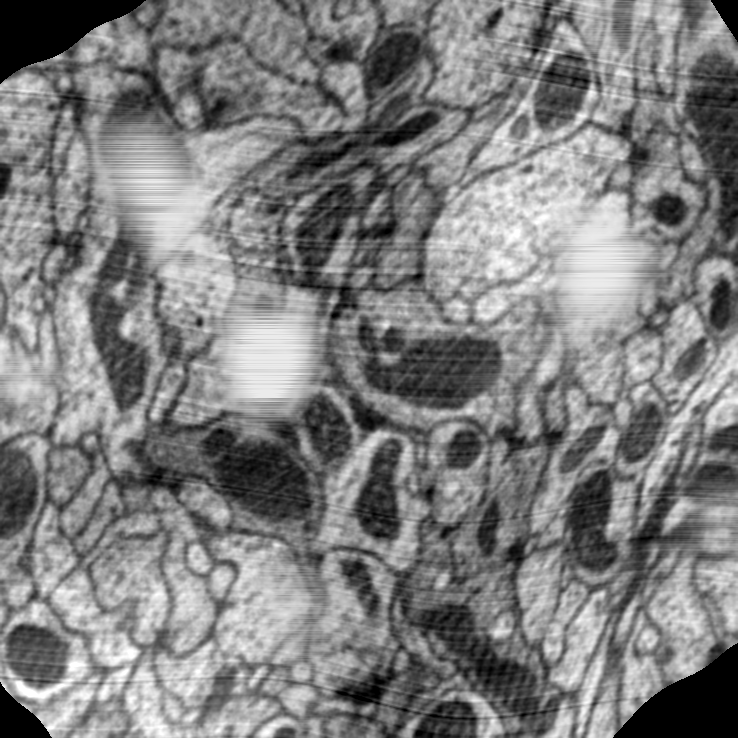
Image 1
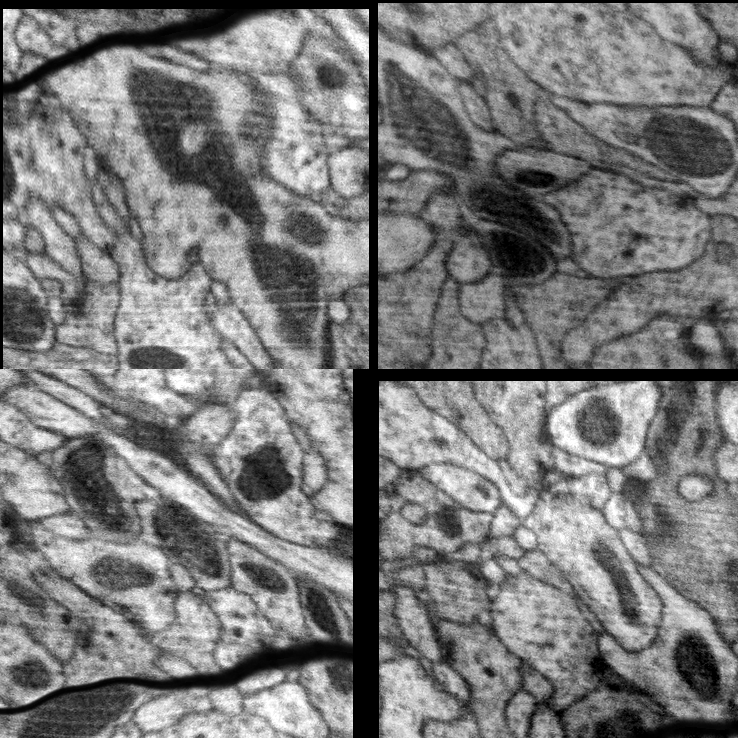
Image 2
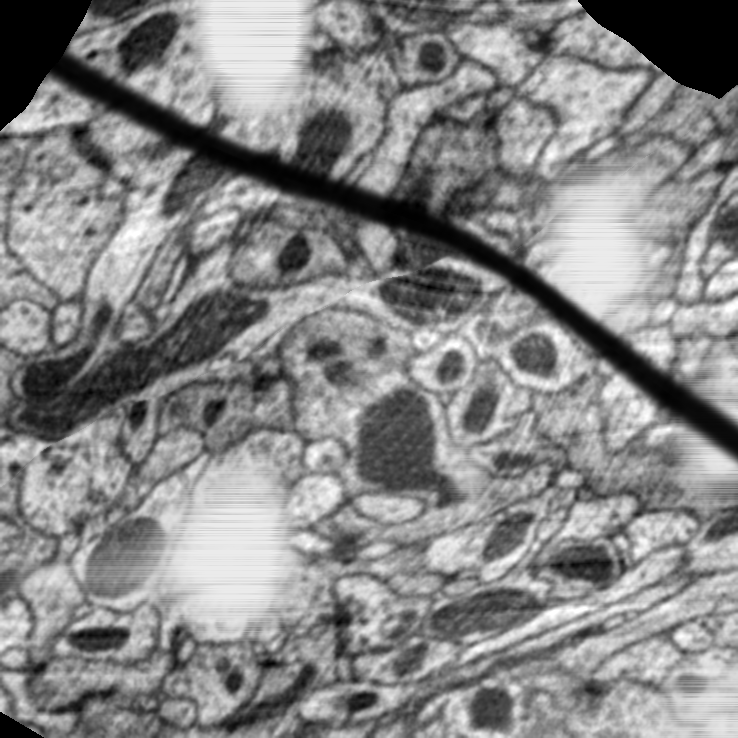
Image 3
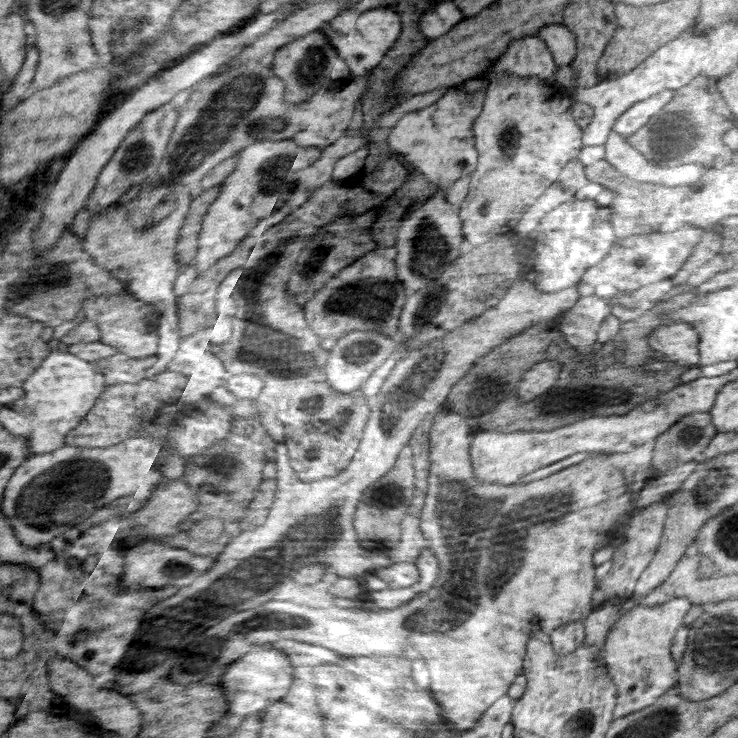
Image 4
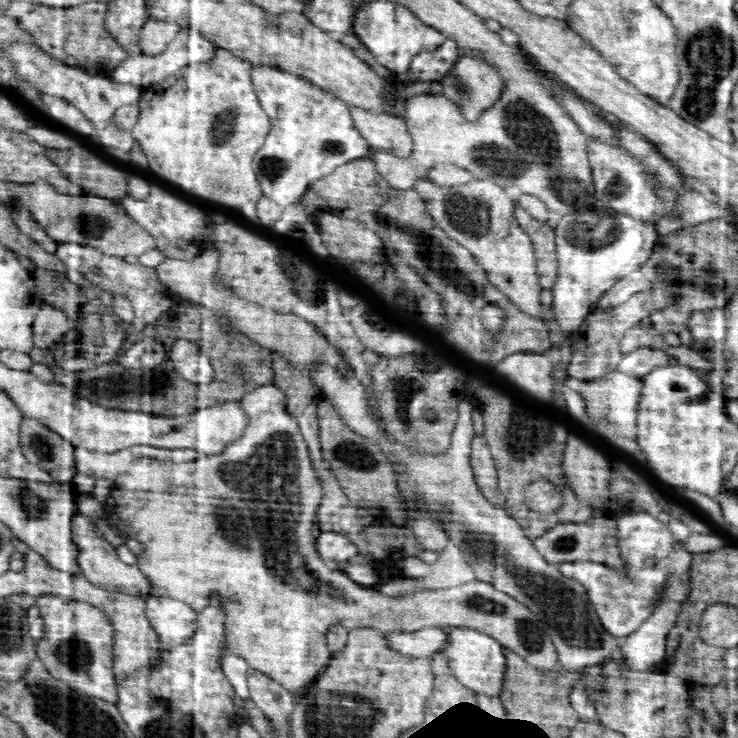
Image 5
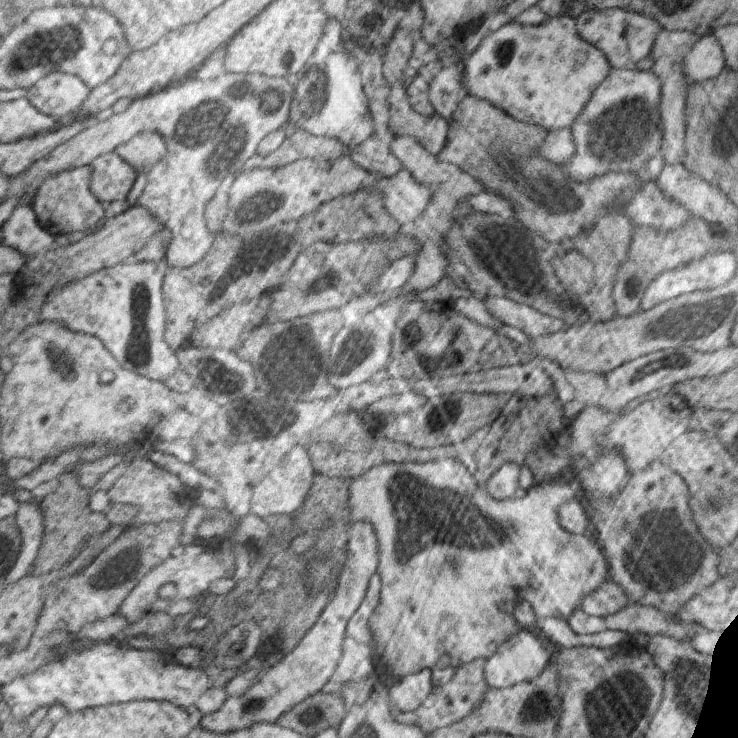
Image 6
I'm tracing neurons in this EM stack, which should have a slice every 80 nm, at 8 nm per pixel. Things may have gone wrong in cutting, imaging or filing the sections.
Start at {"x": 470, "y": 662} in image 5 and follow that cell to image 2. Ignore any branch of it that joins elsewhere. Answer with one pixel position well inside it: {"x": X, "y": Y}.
{"x": 480, "y": 303}

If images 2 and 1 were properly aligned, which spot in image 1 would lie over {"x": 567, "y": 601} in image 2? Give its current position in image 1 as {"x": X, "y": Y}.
{"x": 300, "y": 612}

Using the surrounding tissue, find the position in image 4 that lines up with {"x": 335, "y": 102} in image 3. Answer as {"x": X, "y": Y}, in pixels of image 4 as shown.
{"x": 590, "y": 508}

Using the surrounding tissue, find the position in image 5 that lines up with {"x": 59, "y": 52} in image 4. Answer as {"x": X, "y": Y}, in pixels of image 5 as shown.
{"x": 710, "y": 109}

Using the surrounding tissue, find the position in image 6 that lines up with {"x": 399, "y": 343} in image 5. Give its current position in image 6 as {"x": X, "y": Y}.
{"x": 374, "y": 350}

